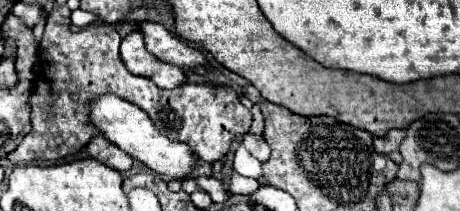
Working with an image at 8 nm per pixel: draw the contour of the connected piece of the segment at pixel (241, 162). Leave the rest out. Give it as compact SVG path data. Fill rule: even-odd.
M240 143L238 149L234 151L234 169L236 169L240 175L244 175L244 177L254 177L254 179L258 179L262 185L266 185L266 181L262 179L260 161L258 161L256 157L252 157L242 143Z

